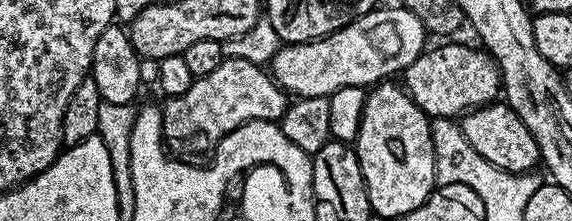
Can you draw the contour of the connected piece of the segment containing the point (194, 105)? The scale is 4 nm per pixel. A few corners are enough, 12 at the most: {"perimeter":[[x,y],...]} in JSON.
{"perimeter":[[223,58],[161,105],[165,147],[209,153],[288,96],[263,65]]}

